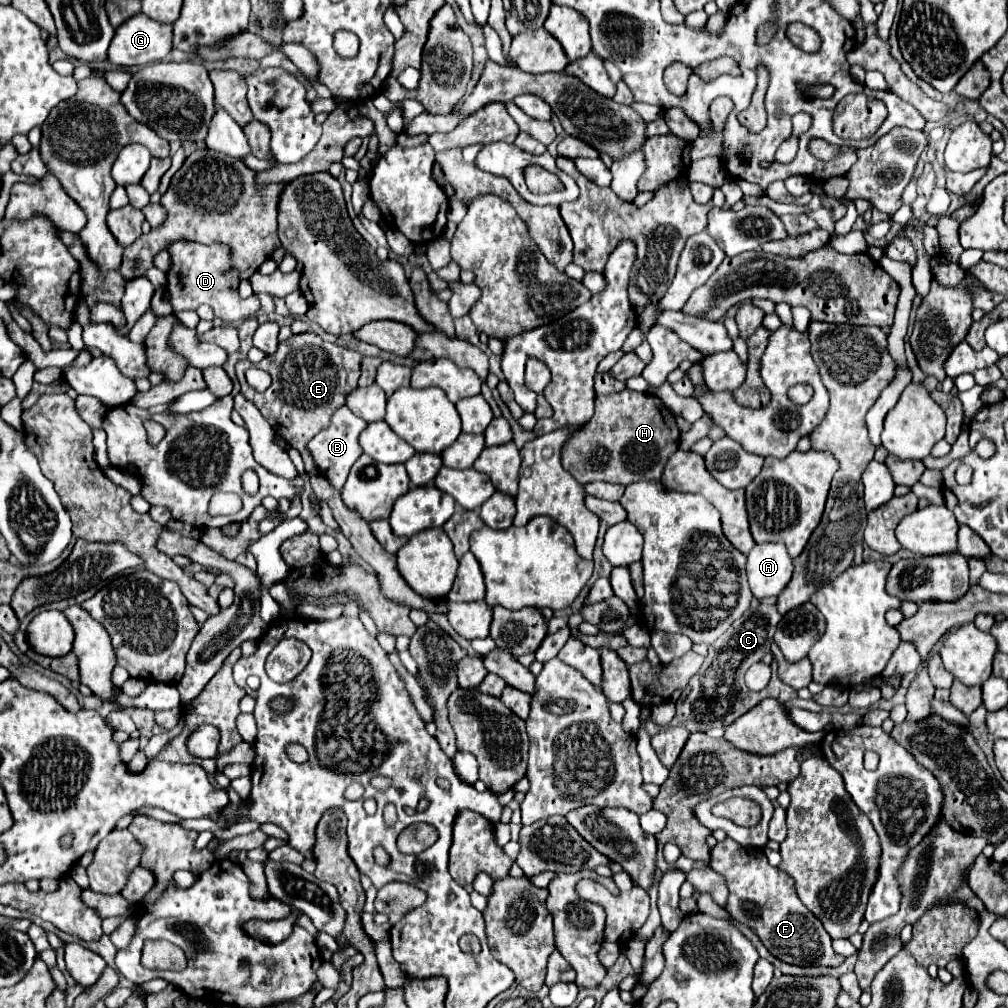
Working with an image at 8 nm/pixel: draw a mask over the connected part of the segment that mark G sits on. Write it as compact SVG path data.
M144 13L130 17L116 29L108 61L122 67L162 61L172 49L172 25L152 21Z

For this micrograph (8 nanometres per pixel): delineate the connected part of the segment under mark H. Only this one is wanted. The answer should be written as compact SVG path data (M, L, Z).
M620 391L596 397L592 421L564 445L562 465L580 485L592 481L630 485L642 479L660 479L668 457L678 445L680 431L674 413L658 397Z

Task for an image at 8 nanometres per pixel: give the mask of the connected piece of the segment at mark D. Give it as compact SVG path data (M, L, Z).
M176 241L170 245L172 255L172 267L168 271L168 293L174 307L174 313L184 309L198 309L202 303L210 305L216 313L216 317L224 319L226 323L234 319L244 319L250 313L256 313L260 303L252 295L248 299L240 299L238 289L232 289L232 285L238 285L238 273L230 267L230 255L226 245L200 245L200 243L188 243L188 241Z

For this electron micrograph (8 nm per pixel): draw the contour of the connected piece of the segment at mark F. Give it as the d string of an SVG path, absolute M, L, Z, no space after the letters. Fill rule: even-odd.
M724 839L712 847L710 867L726 879L730 891L726 911L736 921L748 925L774 957L800 967L838 967L844 961L844 957L832 949L832 937L826 933L822 923L798 899L792 879L772 867L762 849L742 847L732 839Z

